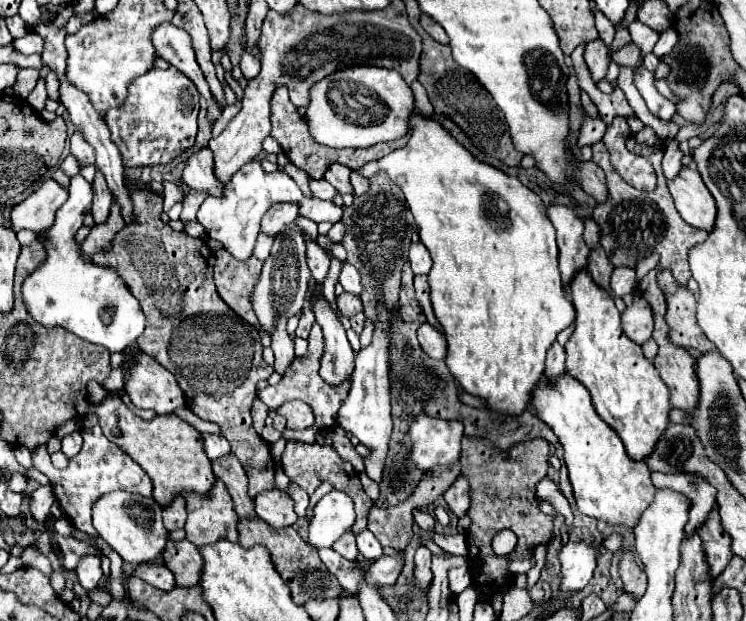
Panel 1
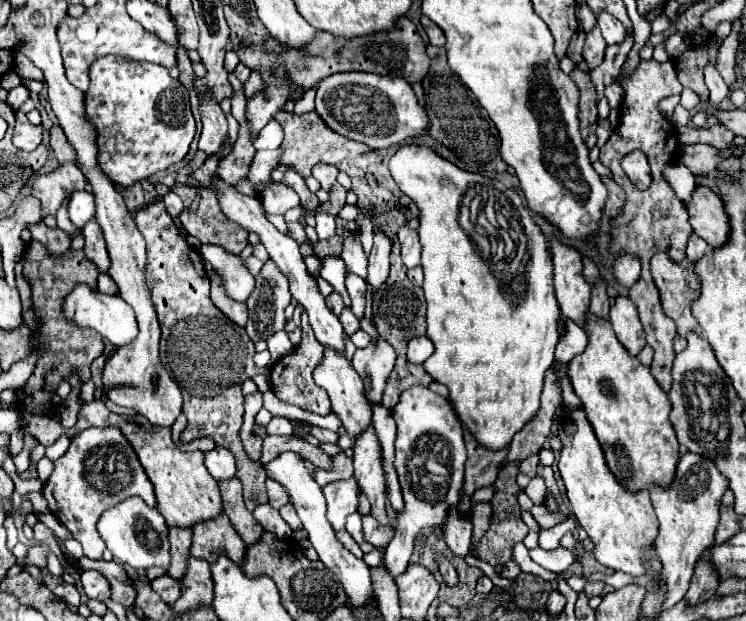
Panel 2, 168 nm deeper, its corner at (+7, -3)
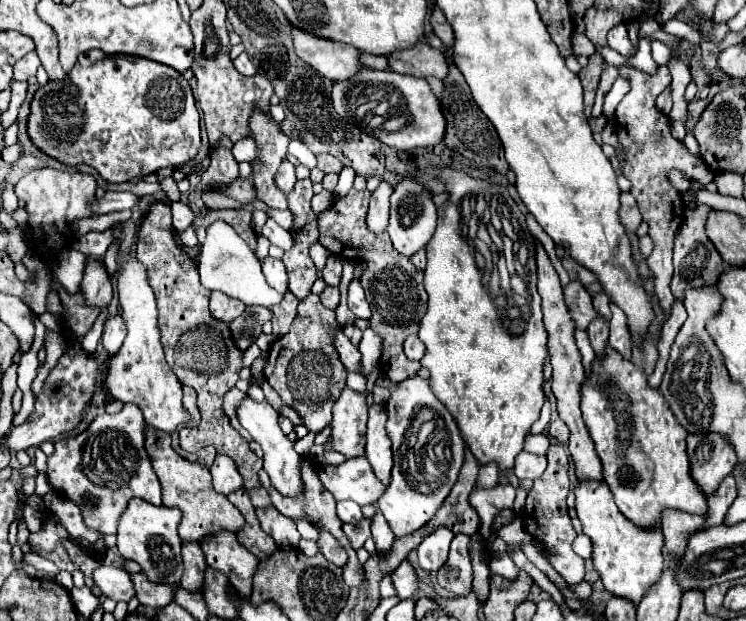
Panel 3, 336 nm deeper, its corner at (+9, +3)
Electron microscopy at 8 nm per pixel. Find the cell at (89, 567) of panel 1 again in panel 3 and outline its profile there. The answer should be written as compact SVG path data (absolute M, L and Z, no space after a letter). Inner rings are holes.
M102 564L92 572L92 578L106 598L112 598L116 602L118 600L128 602L134 596L134 588L130 586L130 576L122 568Z

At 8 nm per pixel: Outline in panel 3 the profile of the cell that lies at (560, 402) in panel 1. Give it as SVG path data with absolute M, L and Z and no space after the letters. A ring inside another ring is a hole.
M578 478L574 494L576 494L576 512L584 526L584 534L592 540L594 546L592 560L594 568L600 574L602 584L610 594L628 598L630 602L638 604L642 594L648 590L650 584L658 580L658 574L664 568L662 526L640 528L634 522L630 522L616 508L616 502L604 480Z

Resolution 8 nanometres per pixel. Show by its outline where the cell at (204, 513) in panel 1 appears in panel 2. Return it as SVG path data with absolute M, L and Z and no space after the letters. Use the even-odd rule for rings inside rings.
M226 514L200 522L192 528L192 556L206 560L208 564L214 564L220 556L232 558L234 564L240 566L240 560L244 560L244 548L246 544L238 536L238 532L232 528L232 522Z

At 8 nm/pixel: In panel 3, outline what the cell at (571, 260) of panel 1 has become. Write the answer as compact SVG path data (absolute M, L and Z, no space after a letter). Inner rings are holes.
M578 278L570 280L564 286L564 298L566 298L566 306L570 310L570 316L572 316L574 324L576 324L576 328L586 330L588 322L592 322L592 318L596 316L590 294L586 292L586 286Z

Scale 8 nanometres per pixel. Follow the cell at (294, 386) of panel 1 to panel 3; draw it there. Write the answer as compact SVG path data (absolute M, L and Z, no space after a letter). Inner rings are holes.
M316 294L306 296L298 304L298 316L290 332L272 344L264 368L268 384L280 394L286 406L298 410L310 432L320 432L330 424L332 406L346 384L346 368L338 362L338 352L330 342L328 326L338 326L334 312L326 310Z

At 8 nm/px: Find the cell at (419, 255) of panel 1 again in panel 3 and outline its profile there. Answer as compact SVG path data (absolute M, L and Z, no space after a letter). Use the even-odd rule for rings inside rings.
M402 178L400 184L396 186L392 198L390 198L390 226L388 226L388 234L392 238L394 248L404 254L404 256L412 256L414 252L418 252L420 248L424 248L430 238L434 236L436 230L436 206L432 204L432 198L428 194L428 190L416 180L416 178Z

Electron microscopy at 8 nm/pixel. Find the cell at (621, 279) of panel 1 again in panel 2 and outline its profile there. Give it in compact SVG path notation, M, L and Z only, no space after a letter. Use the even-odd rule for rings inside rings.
M622 254L618 260L616 260L616 266L614 266L614 276L616 280L630 288L638 276L640 276L640 260L634 256L634 254Z

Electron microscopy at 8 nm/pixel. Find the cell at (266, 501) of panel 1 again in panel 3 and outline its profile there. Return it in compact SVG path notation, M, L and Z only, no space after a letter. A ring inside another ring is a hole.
M274 506L260 508L260 510L256 510L256 514L260 518L262 530L266 534L270 534L278 546L298 546L300 534L290 518L286 518L284 514L278 514L278 510L274 510Z

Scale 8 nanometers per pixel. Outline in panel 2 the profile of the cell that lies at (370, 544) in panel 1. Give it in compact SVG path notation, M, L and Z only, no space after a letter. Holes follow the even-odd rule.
M354 512L354 514L348 516L348 520L346 520L346 530L354 536L354 540L362 546L364 552L370 552L370 546L362 540L362 516L360 516L358 512Z

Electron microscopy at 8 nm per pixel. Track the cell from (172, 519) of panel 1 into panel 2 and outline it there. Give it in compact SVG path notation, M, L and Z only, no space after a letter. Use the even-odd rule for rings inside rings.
M170 528L168 534L170 540L170 554L172 554L172 566L168 574L176 580L184 578L184 570L188 566L190 558L190 544L192 544L192 530L182 530L182 528Z

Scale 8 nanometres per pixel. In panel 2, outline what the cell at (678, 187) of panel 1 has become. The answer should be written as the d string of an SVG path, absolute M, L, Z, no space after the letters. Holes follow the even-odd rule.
M698 186L686 204L692 230L712 248L722 248L730 238L730 218L724 202L708 186Z

